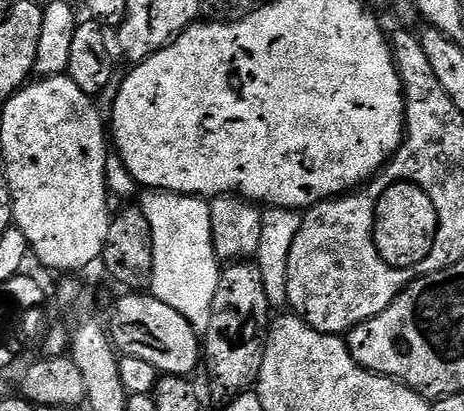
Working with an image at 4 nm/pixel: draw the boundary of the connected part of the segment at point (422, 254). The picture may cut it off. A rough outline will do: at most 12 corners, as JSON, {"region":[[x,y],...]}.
{"region":[[398,183],[372,215],[372,243],[392,271],[420,267],[442,221],[416,183]]}

